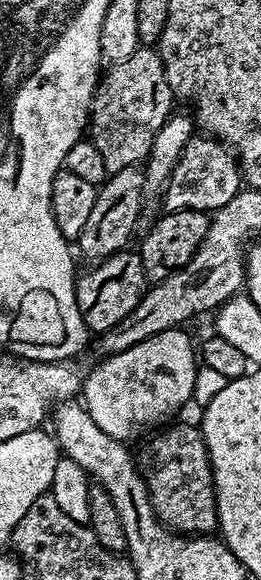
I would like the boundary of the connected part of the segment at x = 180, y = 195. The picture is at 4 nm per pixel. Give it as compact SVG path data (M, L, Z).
M194 134L186 142L178 162L164 187L164 212L178 210L198 210L209 214L217 212L230 198L234 198L242 190L242 177L239 163L227 144L214 136Z

